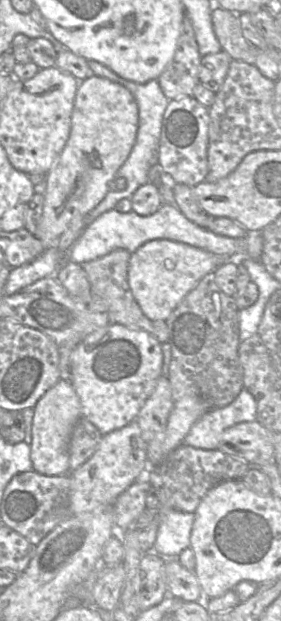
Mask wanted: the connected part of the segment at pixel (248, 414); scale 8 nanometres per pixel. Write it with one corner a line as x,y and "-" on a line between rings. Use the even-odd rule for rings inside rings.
243,388
237,398
222,408
211,408
196,421
184,439
184,444
198,449
218,449
223,432
242,422
257,421
257,403

